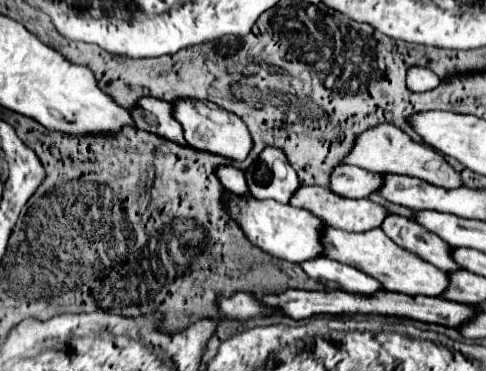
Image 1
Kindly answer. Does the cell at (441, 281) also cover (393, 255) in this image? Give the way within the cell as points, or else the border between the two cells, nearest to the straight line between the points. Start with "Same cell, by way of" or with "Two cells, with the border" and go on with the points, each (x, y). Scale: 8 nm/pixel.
Same cell, by way of (414, 276)

